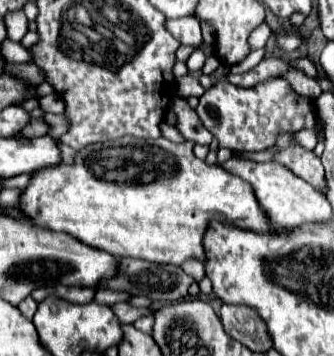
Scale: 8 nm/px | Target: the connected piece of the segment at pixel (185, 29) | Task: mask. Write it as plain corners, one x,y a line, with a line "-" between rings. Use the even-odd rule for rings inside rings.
181,17
181,19
167,19
167,29
173,37
177,37
183,45
193,45
197,47
203,37
201,37
201,25
195,17

